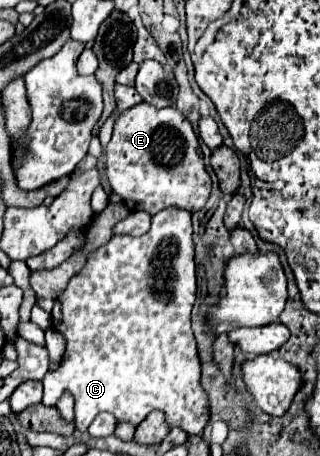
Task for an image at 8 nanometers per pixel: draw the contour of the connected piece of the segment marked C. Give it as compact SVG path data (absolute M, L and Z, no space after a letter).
M175 207L163 209L153 217L149 233L141 237L115 235L109 243L89 253L85 267L55 299L55 307L51 311L53 329L67 337L67 349L59 369L43 377L43 405L53 407L63 391L69 389L75 395L75 427L79 431L87 431L97 413L103 411L113 413L117 421L139 425L153 409L159 409L165 413L171 427L179 425L189 435L201 435L211 413L207 391L201 387L201 359L197 355L197 345L191 331L195 291L197 287L189 211Z

